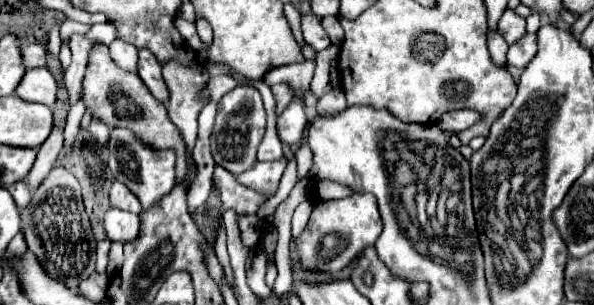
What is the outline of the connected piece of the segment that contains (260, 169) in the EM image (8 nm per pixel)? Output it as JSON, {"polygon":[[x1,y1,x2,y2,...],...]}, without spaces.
{"polygon":[[285,155,277,161,271,161,271,163,259,163,257,161,249,171,241,173,237,177,237,181,241,185,247,185,249,189,255,189,255,191,261,191,261,193,267,193,267,195,275,195,285,167,287,167]]}

